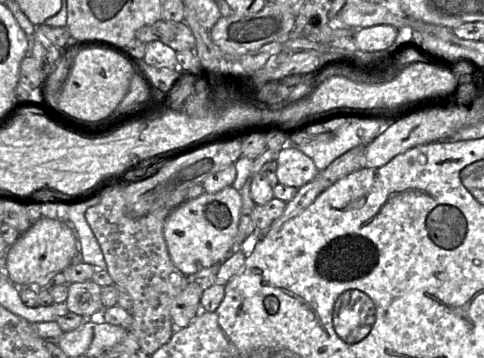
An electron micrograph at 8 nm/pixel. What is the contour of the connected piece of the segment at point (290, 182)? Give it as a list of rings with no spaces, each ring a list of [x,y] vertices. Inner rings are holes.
[[[282,148],[276,162],[278,182],[285,186],[299,189],[319,174],[313,160],[296,148]]]

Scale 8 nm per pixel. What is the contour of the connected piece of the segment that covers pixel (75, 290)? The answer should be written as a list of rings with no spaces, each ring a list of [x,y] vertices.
[[[92,280],[69,284],[65,302],[70,312],[84,318],[99,316],[104,309],[101,300],[101,286]]]

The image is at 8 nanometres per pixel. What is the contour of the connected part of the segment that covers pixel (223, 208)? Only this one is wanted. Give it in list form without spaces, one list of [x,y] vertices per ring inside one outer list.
[[[229,186],[213,194],[204,192],[171,211],[163,229],[165,242],[172,263],[189,280],[194,280],[201,270],[232,255],[230,249],[237,234],[241,206],[239,191]]]

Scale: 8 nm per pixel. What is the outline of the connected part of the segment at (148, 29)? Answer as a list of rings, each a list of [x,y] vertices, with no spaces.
[[[158,20],[139,28],[135,33],[135,38],[143,43],[160,41],[176,52],[194,50],[196,45],[194,35],[184,21]]]

